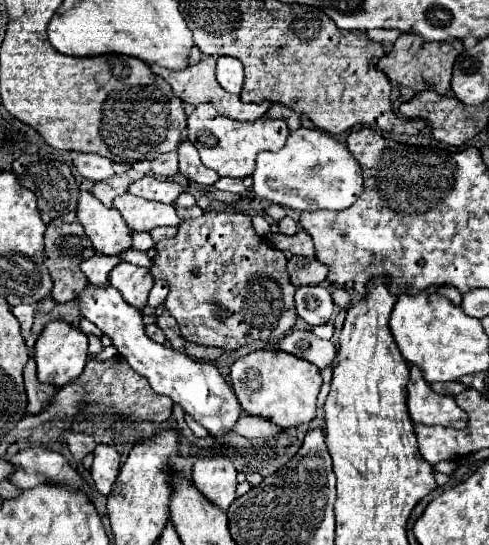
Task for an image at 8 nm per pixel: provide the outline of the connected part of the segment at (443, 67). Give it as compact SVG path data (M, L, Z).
M405 33L393 43L391 51L379 59L377 69L383 71L393 83L399 83L401 87L411 87L413 91L423 91L431 87L437 93L445 95L449 91L453 63L461 51L463 51L463 43L457 39L441 41L441 43L425 43L419 35Z

